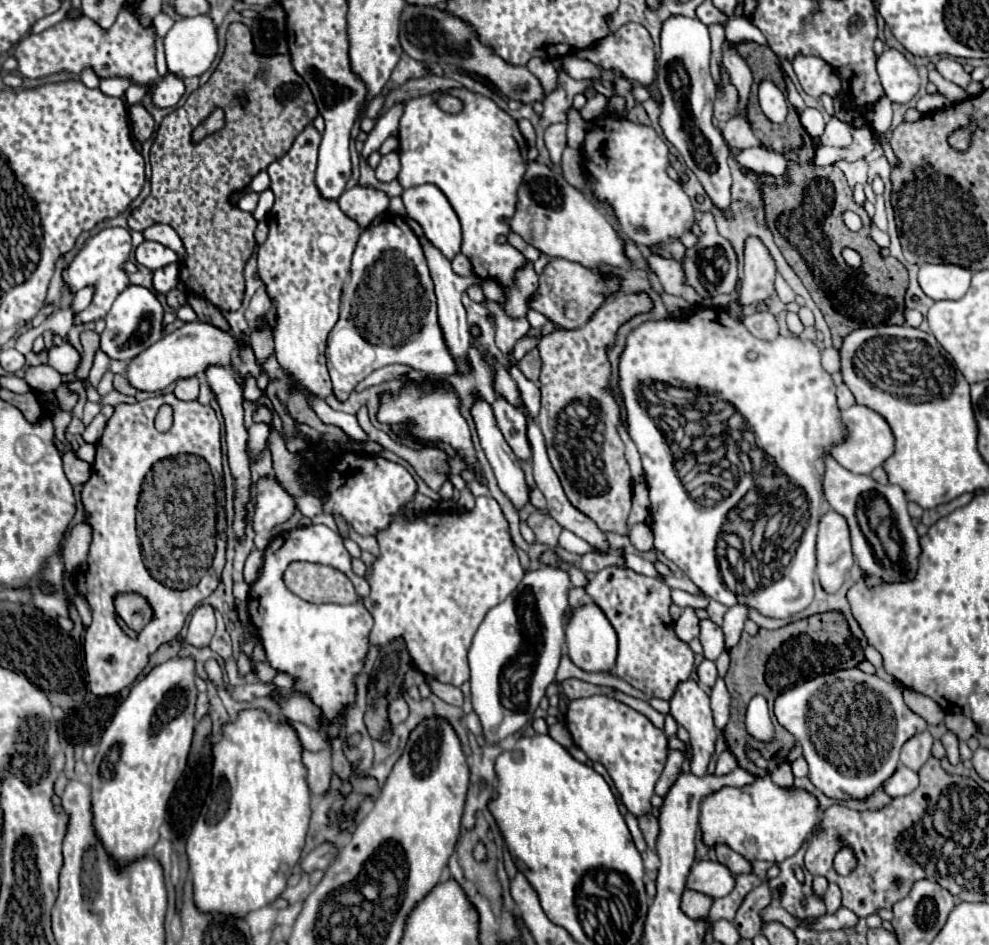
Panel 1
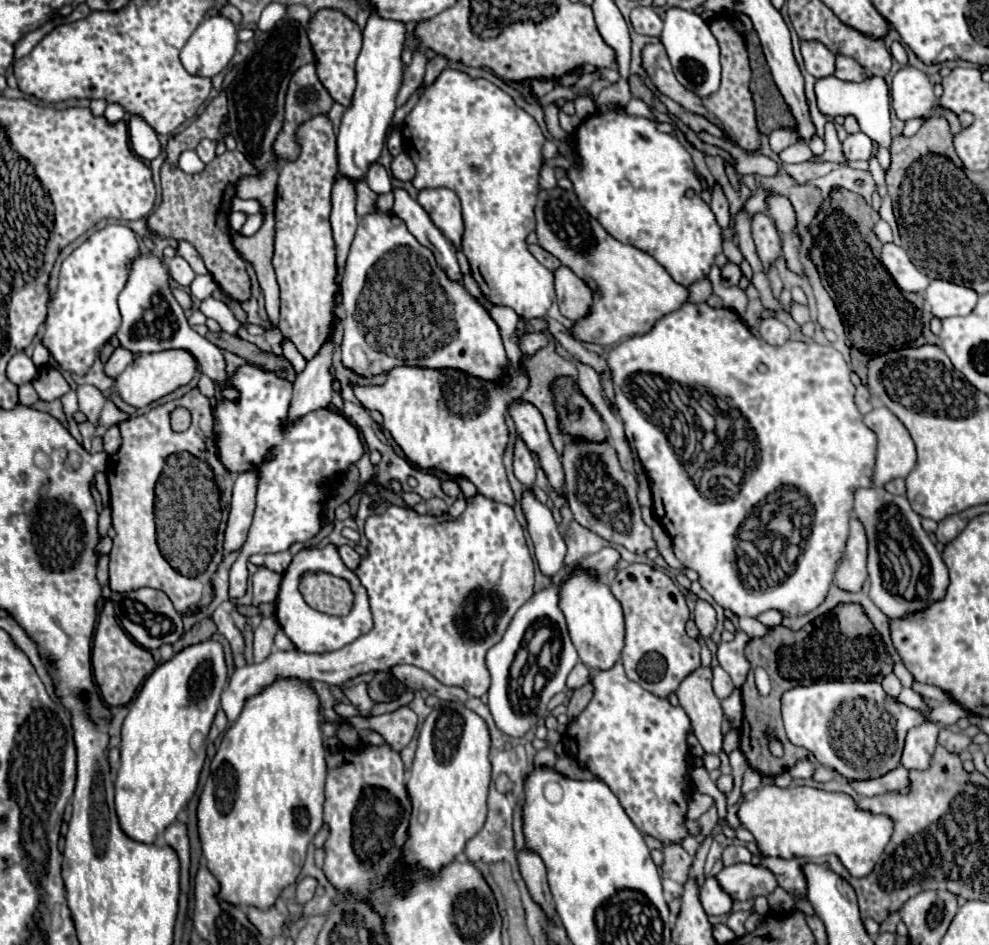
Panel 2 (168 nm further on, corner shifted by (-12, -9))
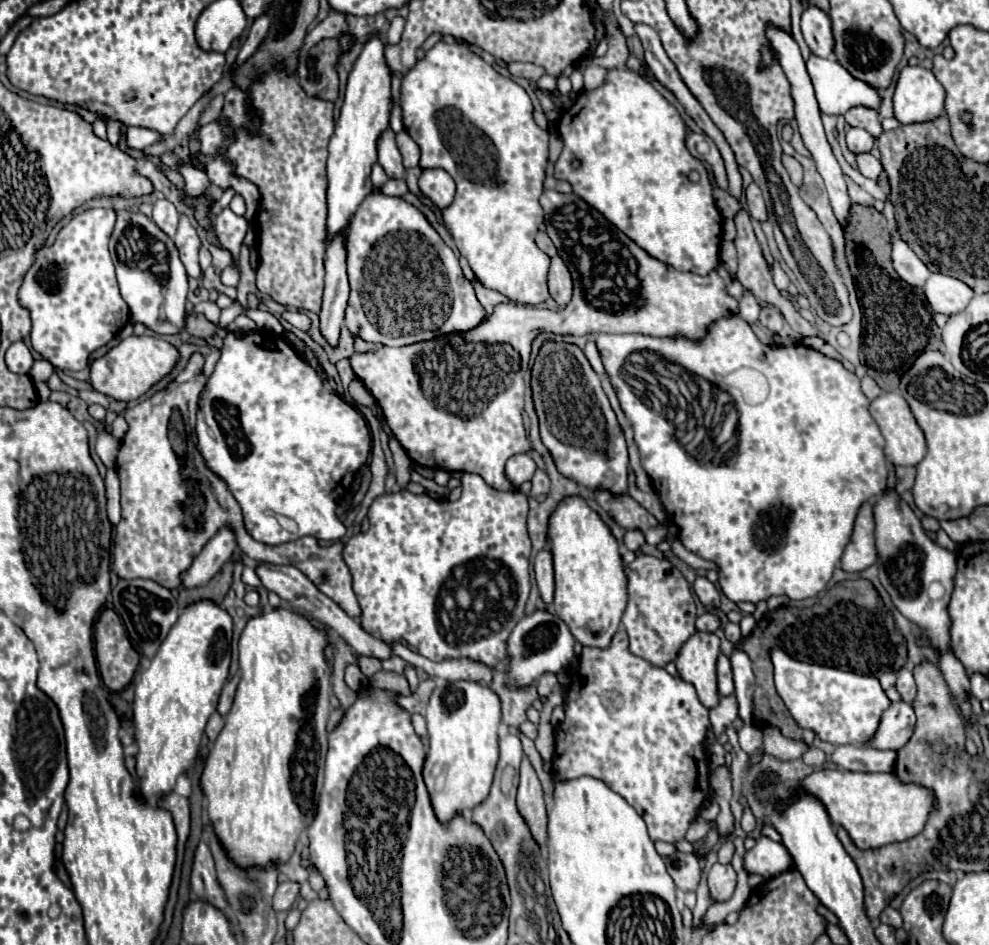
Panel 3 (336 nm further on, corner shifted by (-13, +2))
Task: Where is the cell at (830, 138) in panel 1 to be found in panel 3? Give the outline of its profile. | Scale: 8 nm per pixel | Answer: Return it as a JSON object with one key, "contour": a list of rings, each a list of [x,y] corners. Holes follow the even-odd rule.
{"contour":[[[852,127],[846,133],[846,145],[856,155],[858,153],[868,153],[872,149],[872,145],[874,145],[874,137],[868,131],[864,131],[864,129],[854,129]]]}

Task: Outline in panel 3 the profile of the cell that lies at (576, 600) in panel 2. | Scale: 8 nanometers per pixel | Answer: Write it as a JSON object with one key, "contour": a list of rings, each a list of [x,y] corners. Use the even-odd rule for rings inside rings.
{"contour":[[[564,497],[548,517],[548,549],[554,561],[556,615],[582,645],[608,647],[628,601],[620,545],[610,527],[582,497]]]}

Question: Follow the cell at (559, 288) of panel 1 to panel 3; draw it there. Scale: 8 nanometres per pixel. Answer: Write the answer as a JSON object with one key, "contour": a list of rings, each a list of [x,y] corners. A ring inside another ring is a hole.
{"contour":[[[558,255],[552,257],[550,269],[548,269],[548,291],[550,291],[550,297],[560,307],[564,307],[572,297],[572,277]]]}

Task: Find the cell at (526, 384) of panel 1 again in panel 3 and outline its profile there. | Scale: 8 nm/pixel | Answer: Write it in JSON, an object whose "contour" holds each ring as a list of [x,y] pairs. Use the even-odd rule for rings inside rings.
{"contour":[[[472,279],[470,283],[472,283],[474,291],[476,291],[478,301],[484,305],[484,309],[486,309],[486,311],[488,311],[488,309],[492,309],[492,305],[498,305],[498,303],[506,303],[506,301],[508,301],[502,293],[492,289],[486,289],[478,279]]]}

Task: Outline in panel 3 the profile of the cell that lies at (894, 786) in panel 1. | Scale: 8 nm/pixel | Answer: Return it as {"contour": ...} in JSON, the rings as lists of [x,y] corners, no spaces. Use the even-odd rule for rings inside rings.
{"contour":[[[838,745],[832,761],[846,771],[894,771],[896,751],[878,751],[864,745]]]}

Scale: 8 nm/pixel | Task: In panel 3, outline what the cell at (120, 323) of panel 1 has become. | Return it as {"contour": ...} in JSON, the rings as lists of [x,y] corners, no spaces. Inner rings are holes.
{"contour":[[[114,211],[116,225],[110,237],[110,255],[116,267],[118,285],[130,307],[132,323],[144,323],[160,335],[184,333],[184,305],[188,293],[186,269],[174,241],[140,211]]]}

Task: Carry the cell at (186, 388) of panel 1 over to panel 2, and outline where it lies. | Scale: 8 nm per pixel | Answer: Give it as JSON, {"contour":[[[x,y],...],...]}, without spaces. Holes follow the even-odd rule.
{"contour":[[[201,374],[197,388],[199,388],[199,392],[205,394],[207,398],[213,398],[213,396],[215,396],[215,382],[213,382],[209,376],[205,376],[205,374]]]}

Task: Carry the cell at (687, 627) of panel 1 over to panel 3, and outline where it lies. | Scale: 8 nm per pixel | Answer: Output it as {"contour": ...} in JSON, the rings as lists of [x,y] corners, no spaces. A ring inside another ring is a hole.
{"contour":[[[696,577],[696,581],[692,583],[696,595],[700,597],[700,601],[710,609],[710,607],[720,607],[720,591],[716,589],[716,585],[712,581],[708,581],[706,577]]]}

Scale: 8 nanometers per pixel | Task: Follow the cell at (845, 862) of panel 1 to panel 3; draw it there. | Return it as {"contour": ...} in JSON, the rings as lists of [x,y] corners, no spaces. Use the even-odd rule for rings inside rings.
{"contour":[[[822,769],[800,781],[798,789],[816,795],[826,805],[832,823],[842,825],[860,849],[874,849],[894,841],[912,839],[924,829],[928,815],[936,809],[936,797],[930,789],[916,783],[902,783],[894,773]]]}

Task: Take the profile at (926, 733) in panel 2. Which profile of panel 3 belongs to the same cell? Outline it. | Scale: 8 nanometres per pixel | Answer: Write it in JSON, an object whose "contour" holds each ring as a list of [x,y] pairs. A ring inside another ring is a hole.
{"contour":[[[904,701],[892,703],[880,717],[878,731],[874,737],[866,743],[874,749],[892,749],[898,751],[904,741],[912,735],[912,725],[916,723],[916,715],[912,713],[912,707]]]}

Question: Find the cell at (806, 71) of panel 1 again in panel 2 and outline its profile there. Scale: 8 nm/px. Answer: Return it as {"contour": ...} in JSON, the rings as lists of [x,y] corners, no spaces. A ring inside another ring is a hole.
{"contour":[[[801,42],[801,54],[805,62],[805,70],[813,74],[817,80],[835,74],[835,54],[829,52],[819,42]]]}

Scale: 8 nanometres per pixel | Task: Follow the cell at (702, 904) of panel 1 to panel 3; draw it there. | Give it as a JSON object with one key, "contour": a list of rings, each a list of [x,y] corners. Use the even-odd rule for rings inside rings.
{"contour":[[[714,863],[708,873],[708,887],[714,901],[726,901],[736,889],[736,873],[732,865]]]}

